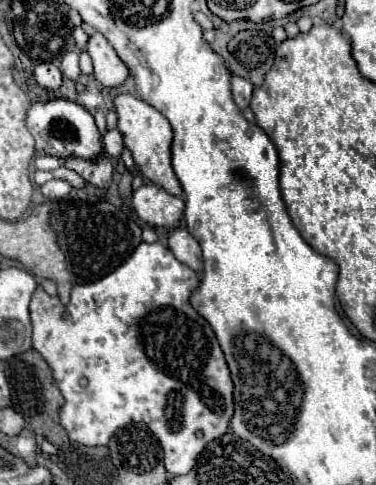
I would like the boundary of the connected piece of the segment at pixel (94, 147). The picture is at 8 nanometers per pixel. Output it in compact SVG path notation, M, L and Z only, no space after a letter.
M53 98L49 102L33 102L27 112L27 128L35 138L35 148L39 154L49 154L61 160L71 156L93 160L103 150L103 140L95 126L93 114L89 114L83 106L69 100Z

